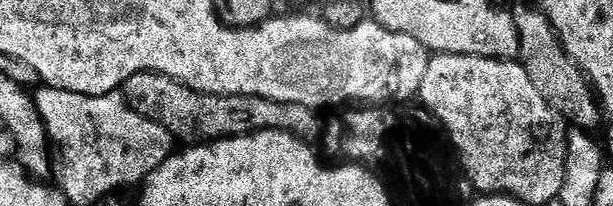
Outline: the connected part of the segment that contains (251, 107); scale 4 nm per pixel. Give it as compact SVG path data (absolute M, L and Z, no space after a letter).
M137 72L121 87L123 99L141 116L161 124L174 136L176 143L202 146L223 138L239 138L242 134L256 134L258 130L280 130L315 144L319 138L319 118L314 109L305 104L289 104L265 100L244 94L202 94L164 74Z

